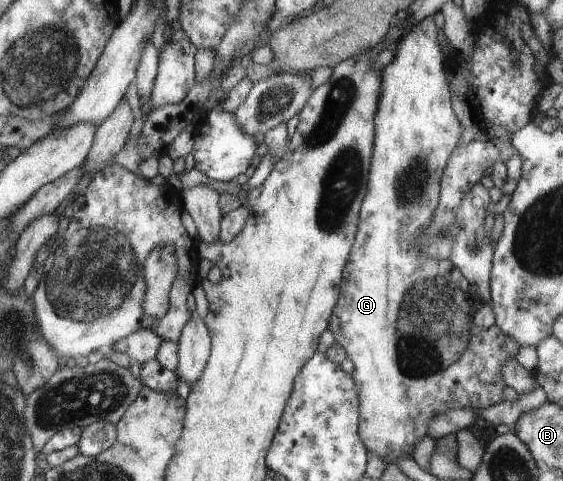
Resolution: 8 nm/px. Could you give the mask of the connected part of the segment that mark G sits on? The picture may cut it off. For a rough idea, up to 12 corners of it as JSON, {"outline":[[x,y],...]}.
{"outline":[[434,19],[381,69],[362,223],[330,321],[361,440],[504,400],[518,343],[418,257],[462,127]]}

